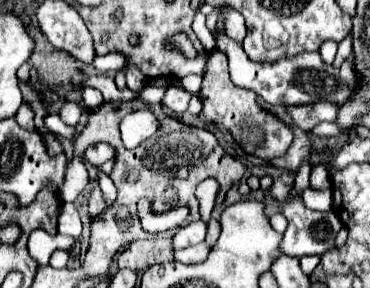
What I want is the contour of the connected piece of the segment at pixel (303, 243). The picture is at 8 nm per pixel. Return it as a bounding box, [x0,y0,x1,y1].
[281,197,343,259]

